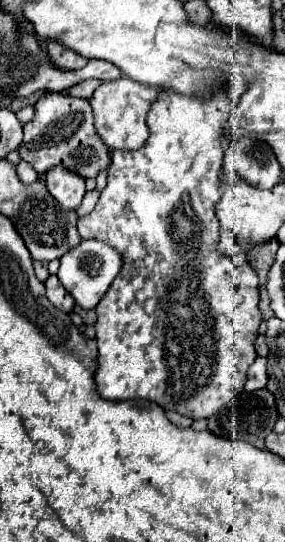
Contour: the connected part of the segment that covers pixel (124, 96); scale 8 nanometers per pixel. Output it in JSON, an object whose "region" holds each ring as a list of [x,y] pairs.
{"region":[[[120,77],[116,81],[102,83],[94,95],[88,99],[92,113],[94,113],[94,127],[102,143],[106,143],[110,149],[138,149],[144,145],[148,127],[146,127],[146,113],[158,97],[158,89],[150,85],[138,85],[136,81],[130,81],[128,77]]]}

